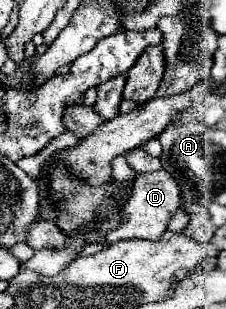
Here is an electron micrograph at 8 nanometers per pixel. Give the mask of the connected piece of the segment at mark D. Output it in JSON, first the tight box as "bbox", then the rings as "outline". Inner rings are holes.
{"bbox":[105,172,181,246],"outline":[[[151,172],[151,174],[137,174],[133,180],[133,194],[131,200],[121,210],[121,222],[117,228],[109,230],[105,236],[105,246],[111,246],[119,240],[131,240],[131,238],[147,238],[147,240],[159,240],[167,228],[169,218],[179,210],[181,206],[181,190],[177,182],[165,172]]]}

